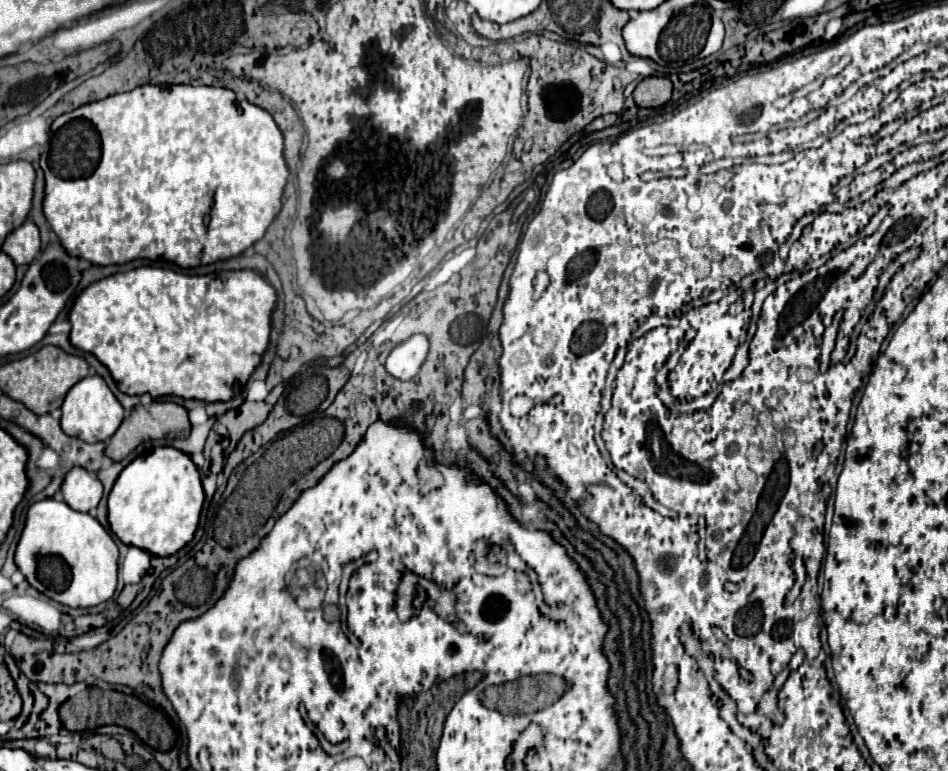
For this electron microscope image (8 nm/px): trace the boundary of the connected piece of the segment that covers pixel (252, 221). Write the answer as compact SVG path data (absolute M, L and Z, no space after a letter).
M138 86L124 94L108 96L100 102L80 106L72 112L62 114L52 122L52 142L46 162L42 166L46 176L46 198L44 198L44 216L50 222L52 230L58 234L62 246L68 254L90 260L98 266L124 264L136 258L148 260L168 260L180 268L196 268L202 264L212 264L218 260L228 260L242 254L246 248L254 246L274 222L282 210L282 194L290 176L290 168L284 158L284 136L276 126L270 112L260 106L250 104L248 100L238 100L236 94L228 88L214 86Z

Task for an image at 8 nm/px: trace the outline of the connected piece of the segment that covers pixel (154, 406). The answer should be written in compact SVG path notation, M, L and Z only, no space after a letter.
M150 402L148 406L138 406L134 408L132 416L128 416L122 426L118 428L118 432L106 442L106 456L120 462L124 460L136 446L140 446L142 442L150 442L150 440L162 440L166 436L182 436L186 438L190 434L190 420L188 420L188 410L180 404L174 402Z

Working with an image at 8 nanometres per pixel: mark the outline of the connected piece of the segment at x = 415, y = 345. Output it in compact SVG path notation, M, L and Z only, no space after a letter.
M416 334L392 350L392 354L386 360L386 370L392 376L398 376L400 380L410 380L424 362L426 352L428 352L426 338L422 334Z

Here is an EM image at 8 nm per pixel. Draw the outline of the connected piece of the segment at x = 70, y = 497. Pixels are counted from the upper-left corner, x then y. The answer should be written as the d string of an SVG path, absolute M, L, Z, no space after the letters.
M72 468L62 484L64 502L78 512L94 512L102 498L102 482L84 468Z

